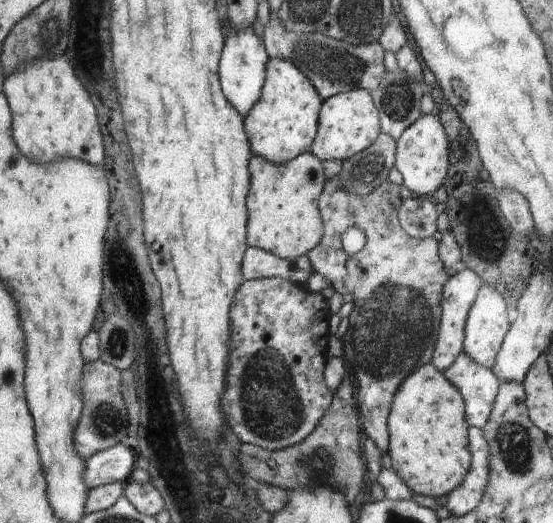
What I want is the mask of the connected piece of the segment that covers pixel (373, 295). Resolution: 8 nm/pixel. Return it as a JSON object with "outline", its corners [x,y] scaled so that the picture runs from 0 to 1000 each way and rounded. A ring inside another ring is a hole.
{"outline":[[[609,337],[595,340],[586,354],[577,380],[579,413],[586,424],[584,457],[553,489],[564,501],[564,512],[580,522],[606,556],[617,562],[638,562],[638,595],[631,602],[631,629],[615,646],[618,652],[618,686],[627,706],[638,707],[651,751],[653,807],[658,809],[662,834],[667,836],[685,866],[702,864],[703,816],[702,801],[711,774],[711,759],[725,732],[754,706],[765,704],[781,690],[790,633],[797,614],[797,553],[808,541],[808,522],[787,457],[769,459],[740,453],[722,423],[718,400],[725,392],[722,358],[700,344],[667,373],[638,373],[617,361],[618,350]],[[646,434],[660,446],[660,472],[653,480],[629,486],[617,470],[617,449],[624,438]]]}

